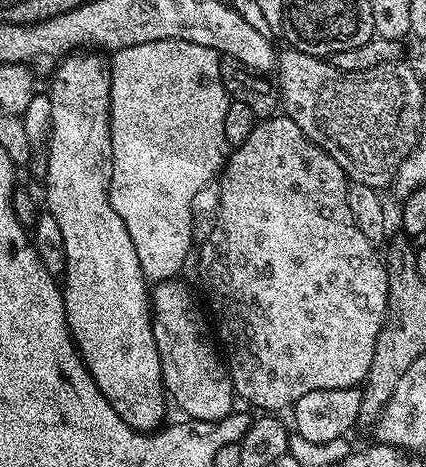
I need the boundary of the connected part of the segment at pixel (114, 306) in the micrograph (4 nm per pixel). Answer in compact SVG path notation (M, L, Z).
M98 52L71 53L70 57L63 58L54 67L50 80L51 126L49 122L50 143L46 146L44 210L52 216L52 220L56 220L60 232L64 232L66 273L61 288L66 323L87 372L92 380L96 380L104 400L112 404L118 419L139 432L154 432L167 421L168 395L162 382L162 365L150 312L151 291L148 289L148 279L140 268L136 244L132 244L132 236L128 236L124 220L116 216L116 208L112 208L110 203L112 140L110 72L107 59Z

